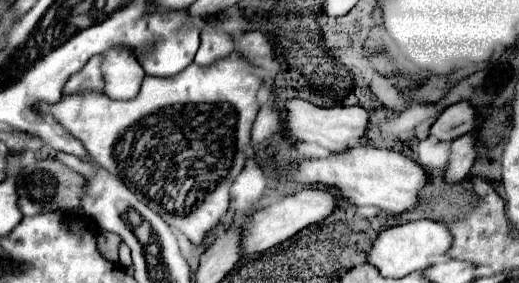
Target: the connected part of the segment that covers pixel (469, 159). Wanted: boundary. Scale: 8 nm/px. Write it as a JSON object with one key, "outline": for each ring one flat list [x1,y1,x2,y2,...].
{"outline":[[464,134,452,142,452,156,446,168,448,182,460,182,470,174,470,168,476,162,476,136]]}

